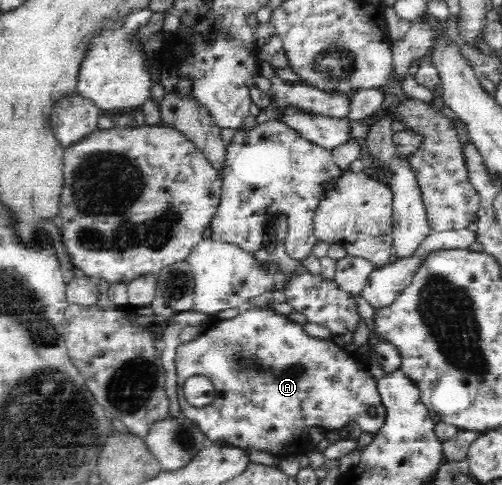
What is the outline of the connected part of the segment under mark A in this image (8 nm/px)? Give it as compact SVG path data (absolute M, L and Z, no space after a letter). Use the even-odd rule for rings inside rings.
M268 305L263 307L243 307L242 311L234 318L227 320L214 321L208 328L206 328L196 340L179 344L176 349L175 356L176 371L177 371L177 396L178 403L185 418L194 422L206 436L208 442L220 442L225 446L232 446L233 448L241 448L243 451L247 449L259 449L270 452L270 454L287 457L297 452L303 452L311 446L309 439L310 431L314 428L320 430L339 430L349 424L355 422L359 425L362 432L369 432L375 434L381 429L386 422L386 411L383 407L383 402L380 399L379 392L377 391L377 382L367 371L367 364L363 363L352 354L349 354L342 347L334 344L333 339L320 340L318 337L308 335L303 328L303 325L296 323L285 315L277 313L273 308ZM191 376L206 376L214 386L215 399L208 406L203 408L195 408L191 406L185 398L183 392L183 385L187 378ZM369 410L375 410L375 416L369 414Z

